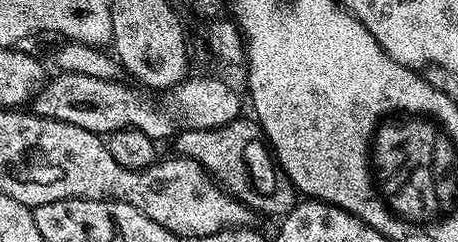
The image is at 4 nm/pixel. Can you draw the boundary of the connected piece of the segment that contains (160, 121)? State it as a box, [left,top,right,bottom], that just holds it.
[33,72,172,140]

